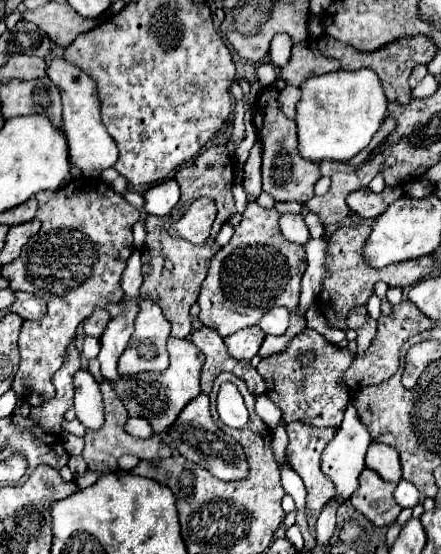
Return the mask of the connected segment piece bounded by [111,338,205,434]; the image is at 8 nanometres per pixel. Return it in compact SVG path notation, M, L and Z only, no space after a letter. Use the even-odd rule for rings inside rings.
M169 338L167 350L169 350L169 368L159 376L161 384L143 384L143 378L139 378L139 374L137 376L119 376L117 380L111 380L111 386L113 386L115 394L119 396L119 400L125 404L129 416L145 418L151 424L155 434L165 434L173 426L173 422L177 420L181 410L195 396L201 394L199 372L201 372L205 358L199 352L199 348L187 338L183 338L183 340Z

